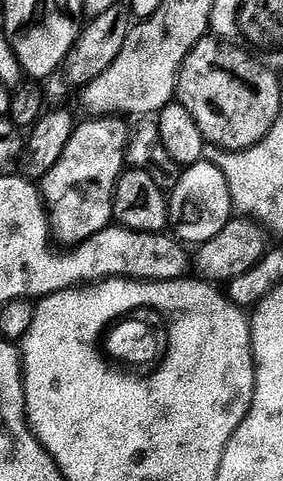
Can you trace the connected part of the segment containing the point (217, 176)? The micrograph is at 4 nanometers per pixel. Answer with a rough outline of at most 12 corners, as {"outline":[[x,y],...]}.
{"outline":[[211,161],[179,172],[167,196],[177,239],[199,245],[234,217],[230,185]]}

